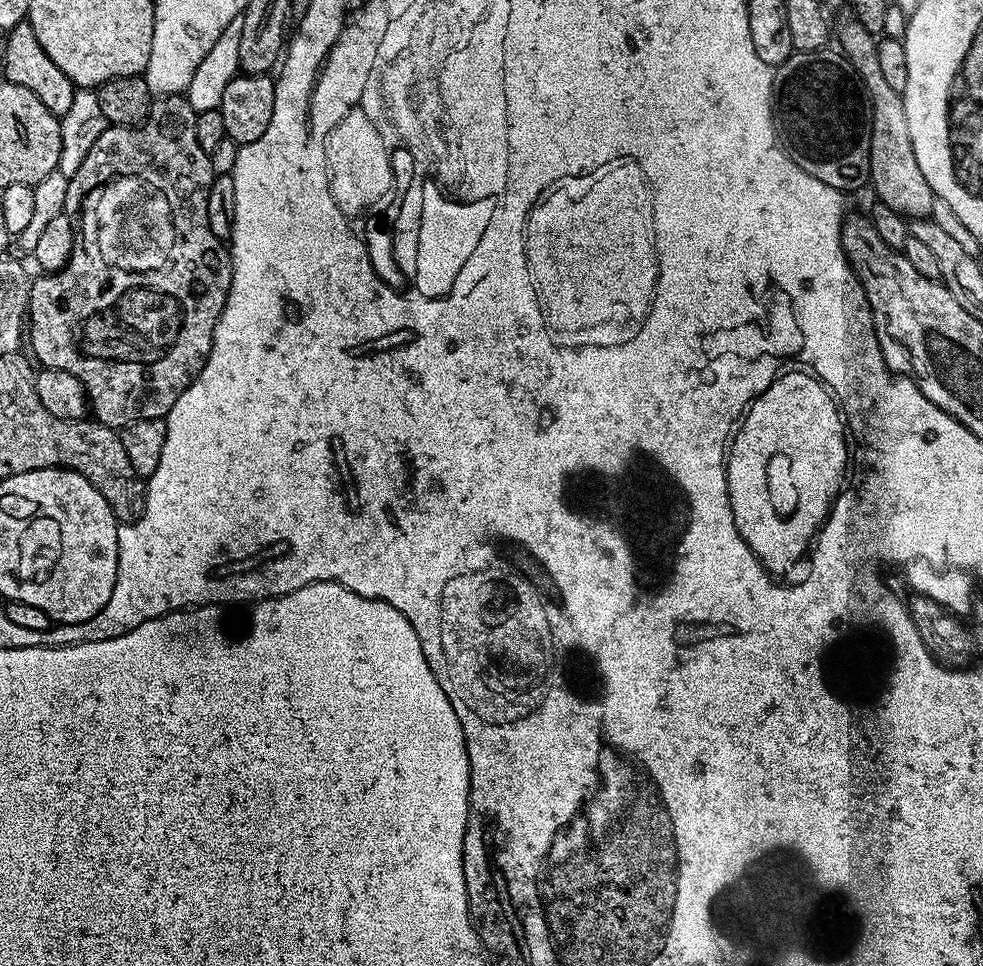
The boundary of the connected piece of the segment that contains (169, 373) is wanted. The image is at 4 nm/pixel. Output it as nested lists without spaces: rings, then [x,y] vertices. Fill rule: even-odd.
[[[164,94],[159,98],[153,99],[152,108],[148,112],[148,119],[142,124],[135,126],[108,126],[104,133],[98,137],[97,141],[90,146],[89,153],[86,154],[85,161],[82,162],[81,168],[68,181],[68,193],[66,194],[66,203],[64,204],[64,212],[68,214],[74,213],[74,223],[76,225],[76,237],[74,238],[74,250],[70,254],[68,264],[60,269],[58,272],[51,274],[40,274],[40,277],[31,281],[32,292],[28,296],[28,315],[26,317],[27,323],[30,325],[30,340],[32,336],[32,352],[31,355],[35,357],[45,368],[53,368],[54,370],[66,370],[66,374],[74,374],[74,378],[78,378],[78,382],[82,382],[82,386],[88,392],[88,399],[90,401],[90,412],[94,417],[95,423],[105,424],[108,428],[115,428],[123,430],[126,426],[130,426],[130,422],[138,422],[139,420],[159,420],[167,417],[171,412],[174,402],[178,402],[180,395],[189,388],[192,383],[198,378],[198,374],[202,370],[202,366],[206,366],[208,355],[212,349],[214,342],[214,330],[220,321],[222,310],[228,301],[230,294],[230,286],[232,285],[232,257],[229,249],[226,247],[225,241],[219,240],[214,234],[214,230],[210,230],[210,222],[206,214],[206,198],[210,194],[210,186],[214,179],[212,170],[212,158],[209,153],[204,152],[202,147],[198,146],[197,131],[195,130],[195,122],[197,113],[191,108],[187,95],[184,94]]]

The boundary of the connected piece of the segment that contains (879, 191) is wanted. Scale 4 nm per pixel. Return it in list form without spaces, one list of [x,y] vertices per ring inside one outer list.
[[[847,18],[840,25],[835,25],[834,40],[838,45],[839,51],[854,66],[854,70],[862,78],[864,89],[868,92],[868,98],[872,101],[872,125],[870,126],[870,188],[876,191],[875,199],[879,203],[890,206],[898,210],[905,218],[928,218],[932,214],[932,201],[934,199],[930,190],[930,182],[926,182],[922,169],[918,166],[918,158],[914,158],[914,142],[910,142],[910,130],[906,127],[906,106],[901,93],[888,85],[886,77],[878,63],[878,40],[871,36],[855,18]]]

